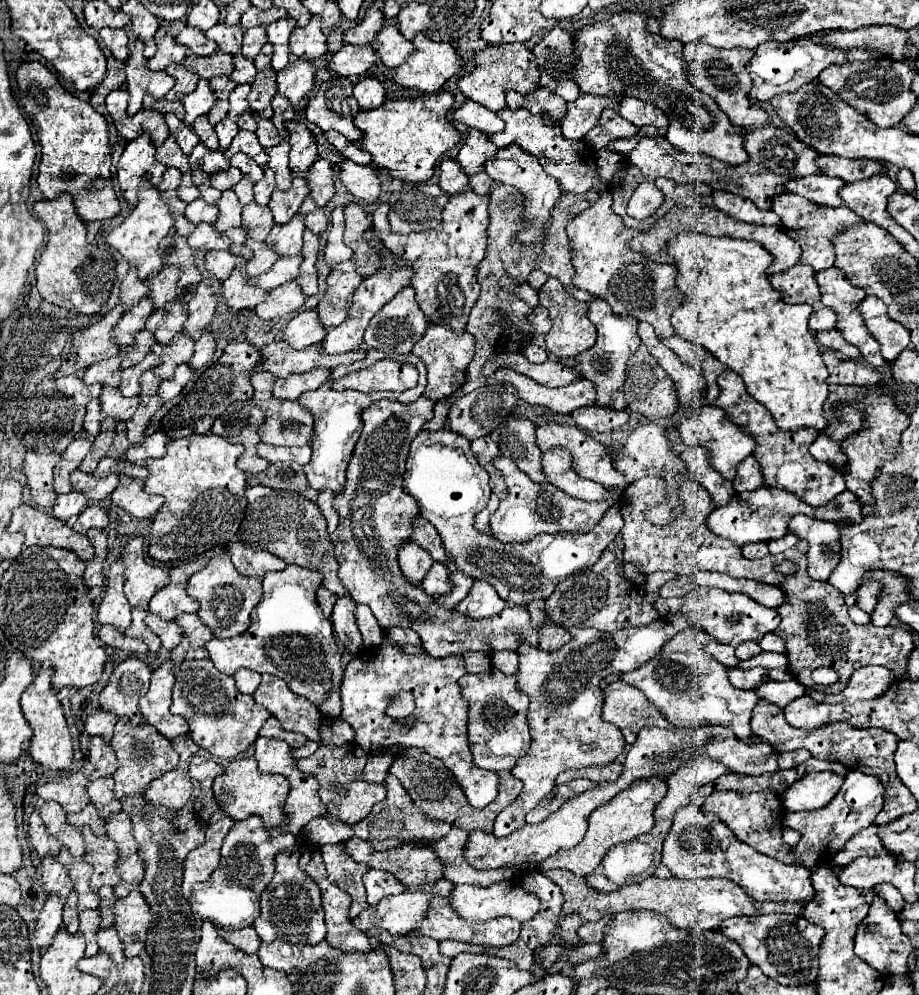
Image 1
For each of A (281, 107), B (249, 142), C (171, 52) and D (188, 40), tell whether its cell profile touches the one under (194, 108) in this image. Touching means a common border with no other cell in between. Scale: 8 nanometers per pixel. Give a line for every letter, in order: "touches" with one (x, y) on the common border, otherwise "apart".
A: apart
B: apart
C: apart
D: apart

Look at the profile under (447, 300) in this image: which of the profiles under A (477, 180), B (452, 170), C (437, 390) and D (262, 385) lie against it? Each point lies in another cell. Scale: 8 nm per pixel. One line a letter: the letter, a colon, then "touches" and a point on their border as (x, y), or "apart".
A: touches (477, 193)
B: touches (460, 192)
C: touches (448, 327)
D: apart

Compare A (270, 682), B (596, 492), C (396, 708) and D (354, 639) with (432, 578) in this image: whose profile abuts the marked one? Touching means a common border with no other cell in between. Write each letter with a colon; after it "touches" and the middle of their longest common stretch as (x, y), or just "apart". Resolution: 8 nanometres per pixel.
A: apart
B: apart
C: apart
D: apart

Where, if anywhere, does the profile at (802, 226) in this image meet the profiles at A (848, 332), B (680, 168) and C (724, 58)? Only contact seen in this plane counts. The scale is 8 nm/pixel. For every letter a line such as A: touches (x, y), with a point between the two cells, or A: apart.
A: touches (825, 268)
B: touches (773, 197)
C: apart

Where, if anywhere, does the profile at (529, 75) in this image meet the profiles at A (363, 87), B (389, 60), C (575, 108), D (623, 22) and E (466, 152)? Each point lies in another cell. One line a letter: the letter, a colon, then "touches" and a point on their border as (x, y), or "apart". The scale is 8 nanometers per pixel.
A: apart
B: apart
C: apart
D: apart
E: apart

